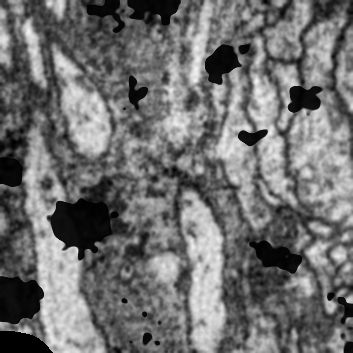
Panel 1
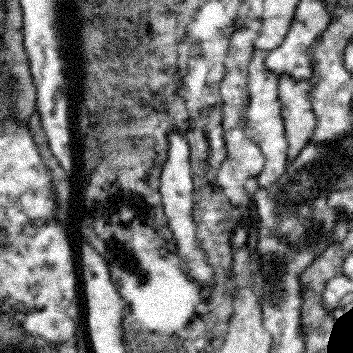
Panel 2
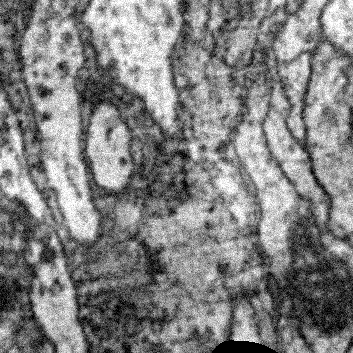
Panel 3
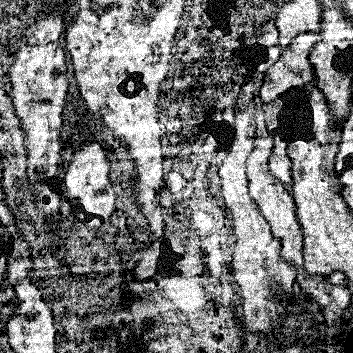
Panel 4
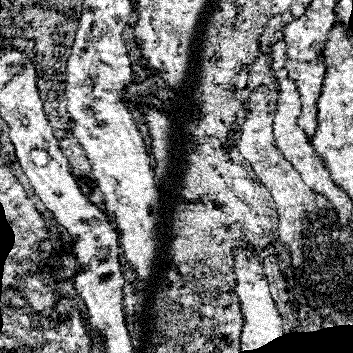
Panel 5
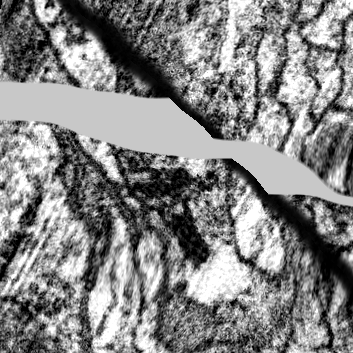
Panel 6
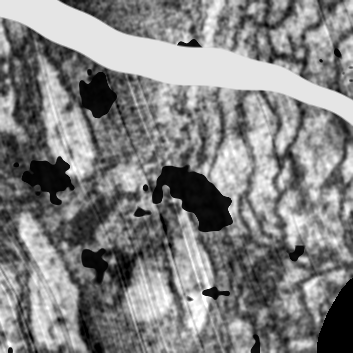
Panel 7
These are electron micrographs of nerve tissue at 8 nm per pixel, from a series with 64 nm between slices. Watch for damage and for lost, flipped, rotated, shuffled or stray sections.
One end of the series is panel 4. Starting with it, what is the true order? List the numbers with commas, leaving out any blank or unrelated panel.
4, 3, 5, 1, 7, 6, 2

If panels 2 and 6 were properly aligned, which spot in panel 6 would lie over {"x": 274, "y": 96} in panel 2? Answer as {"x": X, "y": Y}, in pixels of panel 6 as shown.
{"x": 307, "y": 61}

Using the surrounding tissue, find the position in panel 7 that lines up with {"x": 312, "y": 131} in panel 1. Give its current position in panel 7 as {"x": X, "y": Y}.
{"x": 304, "y": 163}

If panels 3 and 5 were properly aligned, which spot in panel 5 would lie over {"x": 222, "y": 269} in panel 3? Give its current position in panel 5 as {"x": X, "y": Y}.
{"x": 239, "y": 273}

